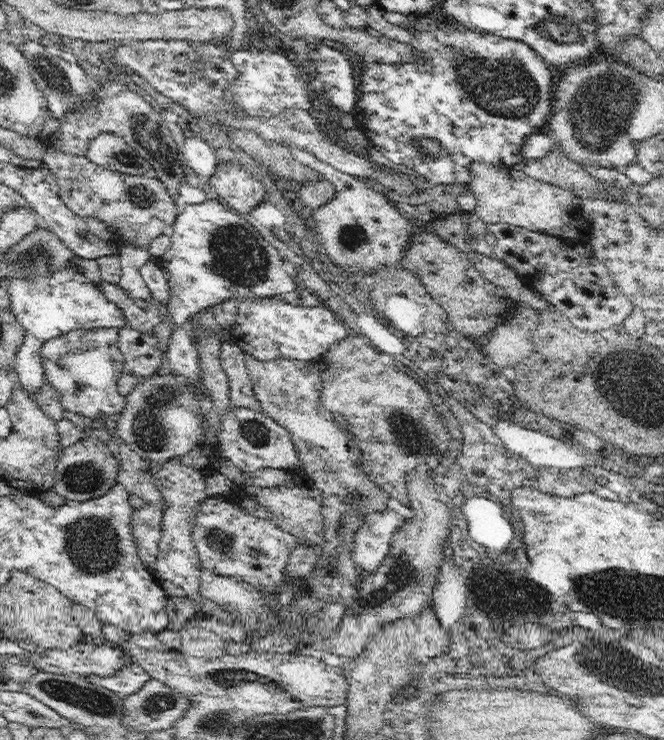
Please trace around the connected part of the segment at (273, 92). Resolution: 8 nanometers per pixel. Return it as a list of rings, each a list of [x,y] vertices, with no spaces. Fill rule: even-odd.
[[[248,49],[229,53],[231,61],[236,65],[242,77],[240,84],[231,92],[231,98],[235,98],[245,108],[245,112],[253,114],[266,114],[272,116],[282,108],[306,109],[310,106],[308,95],[304,89],[304,82],[296,71],[297,68],[284,56],[284,54],[272,54],[274,51]]]

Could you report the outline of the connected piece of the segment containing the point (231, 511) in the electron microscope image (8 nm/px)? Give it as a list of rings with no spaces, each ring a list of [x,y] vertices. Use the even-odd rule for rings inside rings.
[[[208,497],[199,506],[192,534],[192,546],[198,553],[201,568],[211,572],[234,574],[250,584],[275,588],[286,573],[287,564],[298,539],[284,533],[269,520],[250,515],[238,504]]]

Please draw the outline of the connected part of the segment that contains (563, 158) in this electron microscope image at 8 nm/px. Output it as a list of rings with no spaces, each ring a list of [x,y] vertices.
[[[556,143],[540,158],[520,165],[524,173],[547,185],[563,185],[571,188],[578,197],[593,197],[596,183],[581,166],[574,164]]]

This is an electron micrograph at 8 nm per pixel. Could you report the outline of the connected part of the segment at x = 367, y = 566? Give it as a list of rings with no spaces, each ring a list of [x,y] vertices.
[[[389,509],[373,514],[371,517],[368,516],[364,521],[363,527],[356,535],[356,540],[353,542],[353,563],[355,565],[359,564],[366,571],[376,571],[388,554],[388,550],[391,547],[392,534],[400,526],[400,520],[402,520],[402,517]]]

